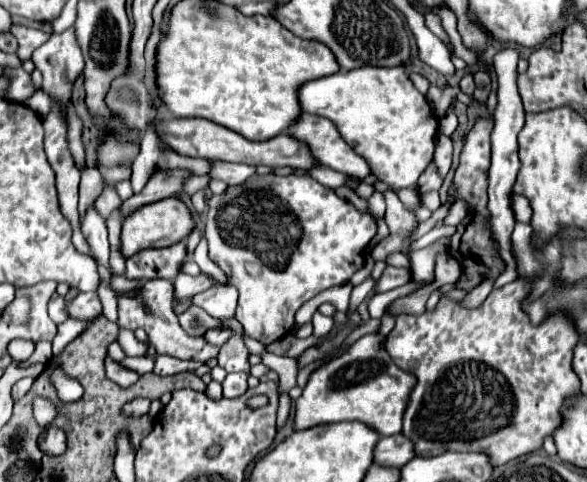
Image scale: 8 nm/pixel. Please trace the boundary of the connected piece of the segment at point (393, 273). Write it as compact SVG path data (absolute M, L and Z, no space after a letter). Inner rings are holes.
M386 267L384 275L380 277L380 281L376 283L376 291L382 293L382 291L390 291L390 289L396 289L396 287L402 287L410 283L410 267L404 267L404 269L398 269L398 267Z

